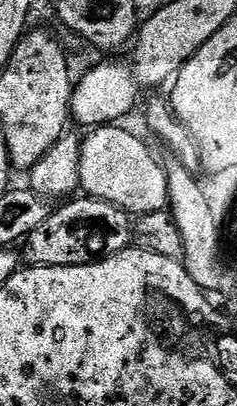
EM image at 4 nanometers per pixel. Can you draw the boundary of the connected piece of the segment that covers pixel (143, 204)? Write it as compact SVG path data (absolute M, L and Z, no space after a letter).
M99 126L85 133L80 150L80 188L87 196L112 202L131 217L161 212L170 203L166 168L126 126Z

